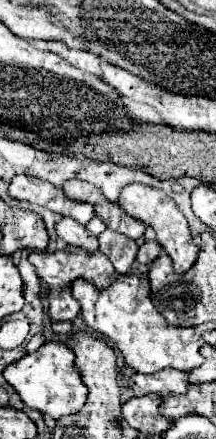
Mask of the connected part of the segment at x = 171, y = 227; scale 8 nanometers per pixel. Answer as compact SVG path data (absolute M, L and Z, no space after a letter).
M132 183L132 185L126 185L126 187L122 189L118 205L120 205L128 215L144 221L146 225L150 225L150 227L156 231L156 241L158 241L158 243L164 247L164 251L172 257L176 273L184 273L184 271L188 271L188 269L196 263L198 245L194 243L194 239L192 239L192 235L190 235L186 217L178 211L176 203L174 203L164 191L152 189L152 187L146 187L146 185Z

